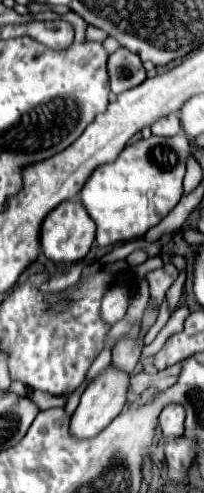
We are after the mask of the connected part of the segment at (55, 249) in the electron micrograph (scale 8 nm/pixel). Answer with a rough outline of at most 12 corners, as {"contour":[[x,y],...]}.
{"contour":[[80,202],[42,222],[40,248],[52,262],[78,262],[94,242]]}

